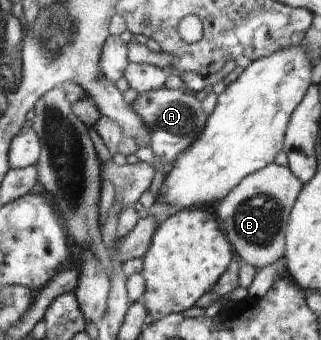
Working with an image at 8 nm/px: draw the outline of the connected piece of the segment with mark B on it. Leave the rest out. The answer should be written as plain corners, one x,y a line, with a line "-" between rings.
275,162
241,180
214,208
214,214
241,263
262,269
284,257
288,217
302,185
287,166

